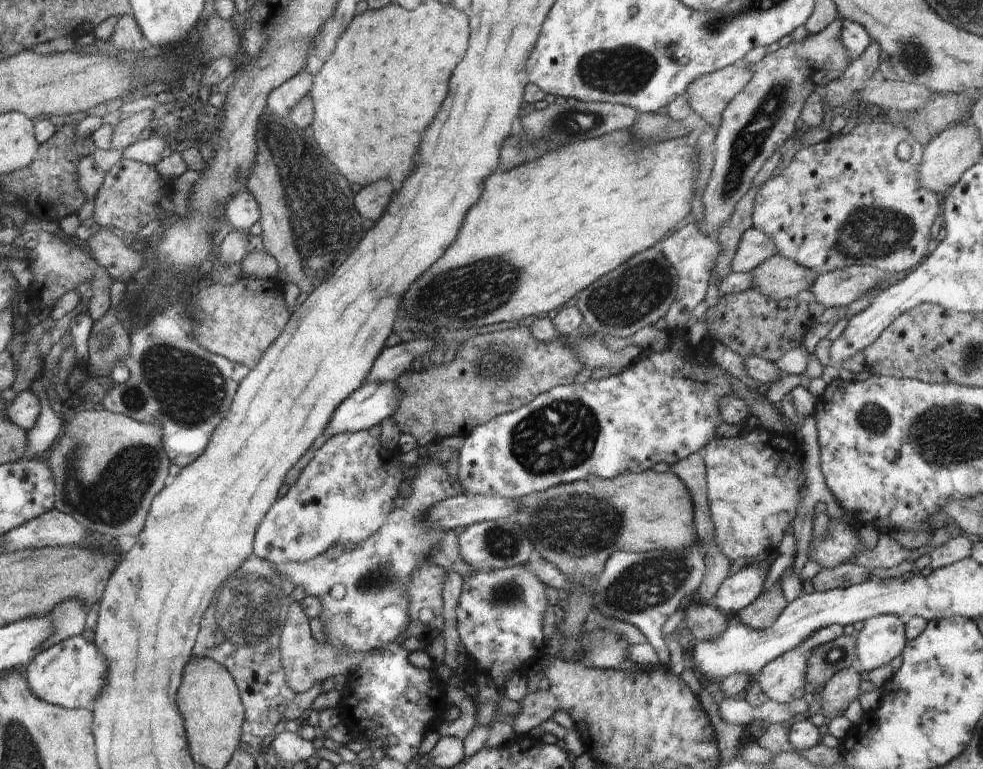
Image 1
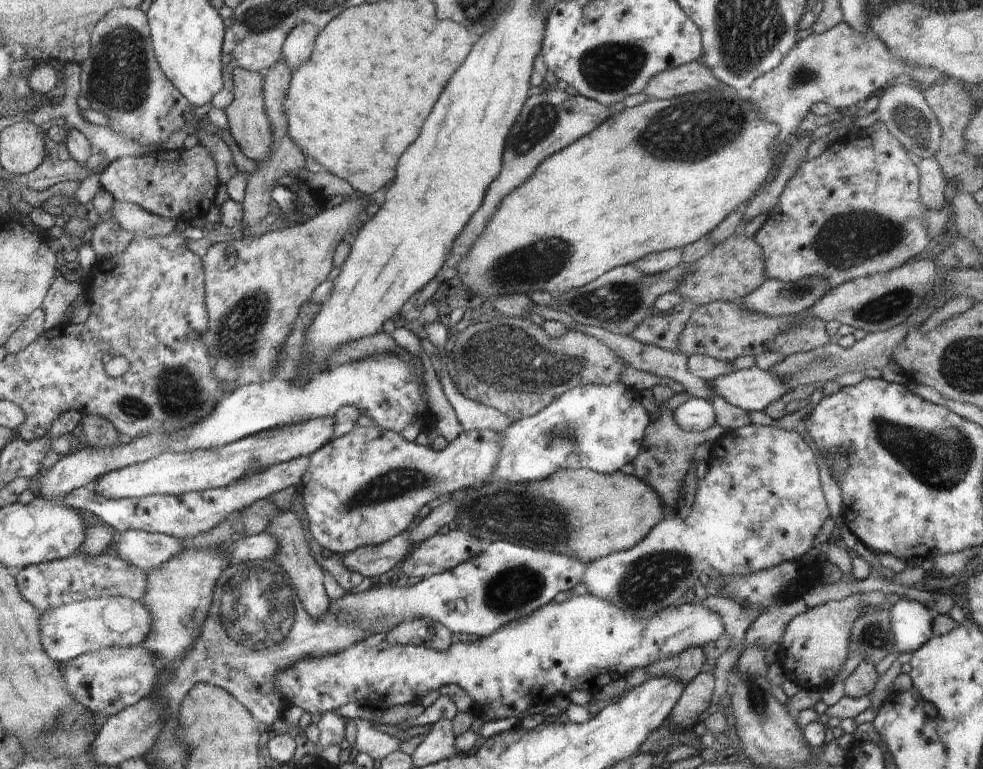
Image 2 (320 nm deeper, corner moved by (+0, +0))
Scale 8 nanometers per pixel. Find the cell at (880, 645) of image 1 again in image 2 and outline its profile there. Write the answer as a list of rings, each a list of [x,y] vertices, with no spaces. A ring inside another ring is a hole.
[[[896,597],[889,606],[895,651],[916,651],[935,635],[932,616],[919,601]]]

